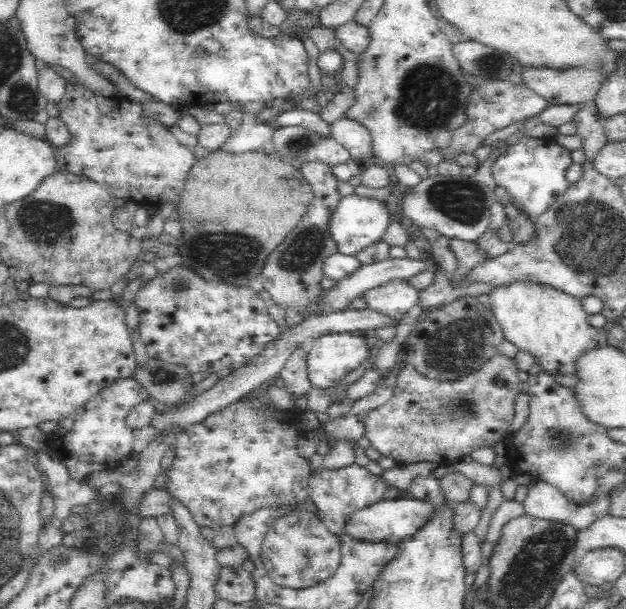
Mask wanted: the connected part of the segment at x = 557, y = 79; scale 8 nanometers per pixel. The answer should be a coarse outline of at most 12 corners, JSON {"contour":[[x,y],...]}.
{"contour":[[523,67],[520,80],[550,105],[589,103],[595,70]]}

